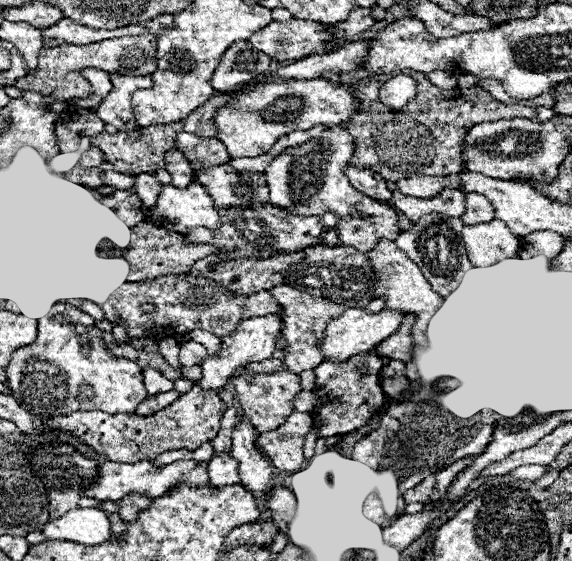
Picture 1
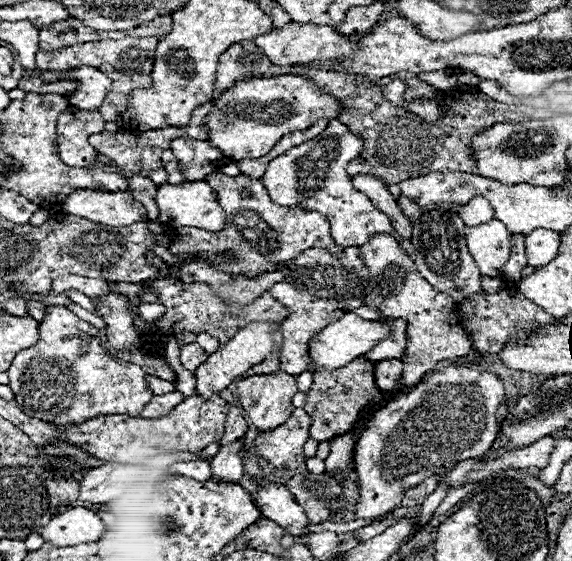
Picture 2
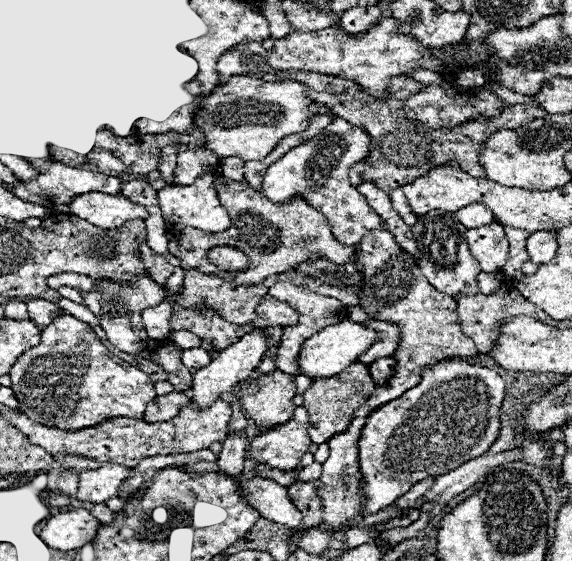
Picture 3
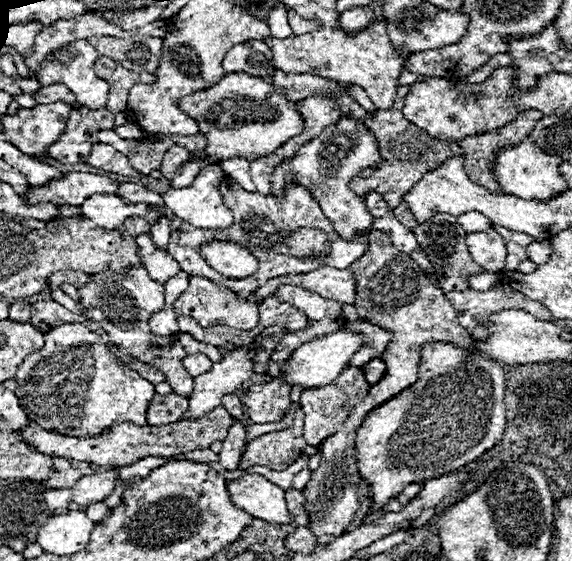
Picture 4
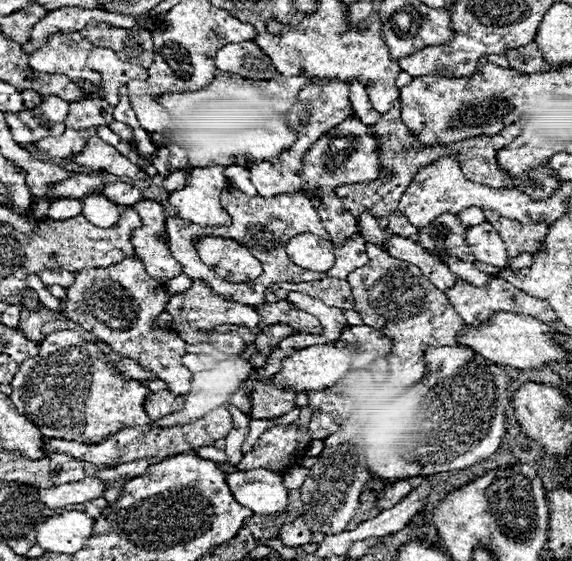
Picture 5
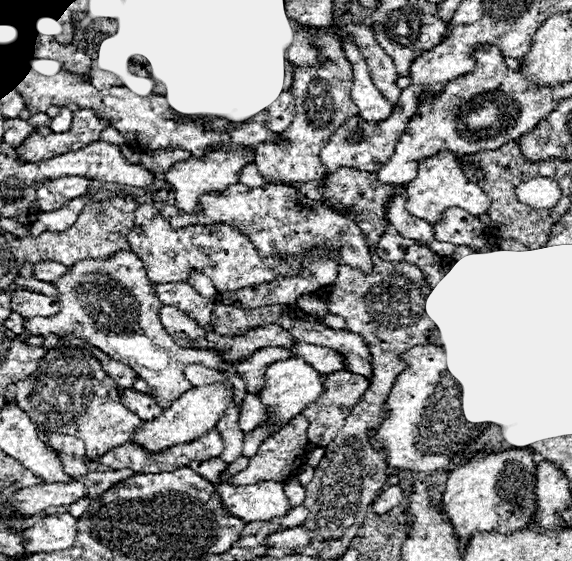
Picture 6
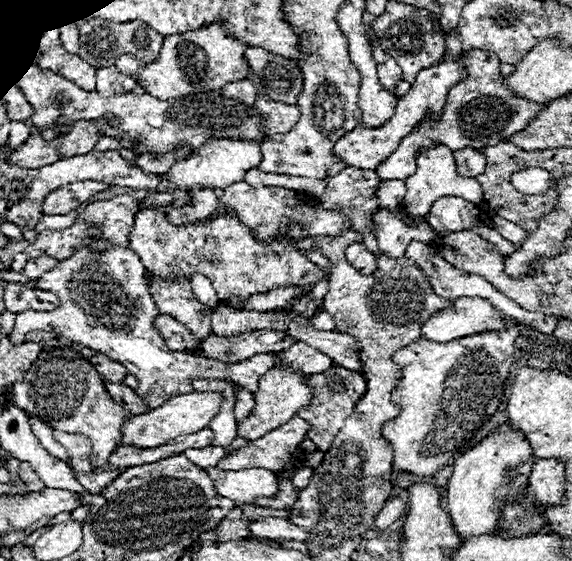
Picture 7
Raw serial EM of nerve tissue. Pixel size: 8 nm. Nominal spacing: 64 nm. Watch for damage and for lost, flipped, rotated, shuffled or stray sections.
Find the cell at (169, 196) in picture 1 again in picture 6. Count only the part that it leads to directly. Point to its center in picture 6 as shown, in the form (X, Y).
(193, 178)

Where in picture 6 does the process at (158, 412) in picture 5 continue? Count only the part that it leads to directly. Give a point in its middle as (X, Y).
(144, 406)

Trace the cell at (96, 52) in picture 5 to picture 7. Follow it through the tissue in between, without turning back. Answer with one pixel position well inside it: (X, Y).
(109, 80)

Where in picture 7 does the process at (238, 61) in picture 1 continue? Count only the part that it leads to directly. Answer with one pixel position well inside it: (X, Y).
(282, 78)

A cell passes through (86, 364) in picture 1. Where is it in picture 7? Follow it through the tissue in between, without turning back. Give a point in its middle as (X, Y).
(66, 391)

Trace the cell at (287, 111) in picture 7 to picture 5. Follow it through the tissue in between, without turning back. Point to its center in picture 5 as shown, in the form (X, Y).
(281, 91)

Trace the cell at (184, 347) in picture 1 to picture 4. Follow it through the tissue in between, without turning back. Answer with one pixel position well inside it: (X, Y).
(196, 363)

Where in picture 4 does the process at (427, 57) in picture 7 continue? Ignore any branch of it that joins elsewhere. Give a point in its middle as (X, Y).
(414, 25)

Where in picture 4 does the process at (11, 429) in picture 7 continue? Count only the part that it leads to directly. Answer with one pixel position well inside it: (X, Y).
(5, 403)

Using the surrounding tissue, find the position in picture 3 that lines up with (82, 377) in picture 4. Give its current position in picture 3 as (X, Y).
(80, 377)

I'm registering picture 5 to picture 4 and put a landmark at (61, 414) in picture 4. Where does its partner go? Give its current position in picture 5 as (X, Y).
(58, 416)

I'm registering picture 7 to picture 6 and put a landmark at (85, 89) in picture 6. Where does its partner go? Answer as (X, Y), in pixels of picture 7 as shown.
(91, 95)

